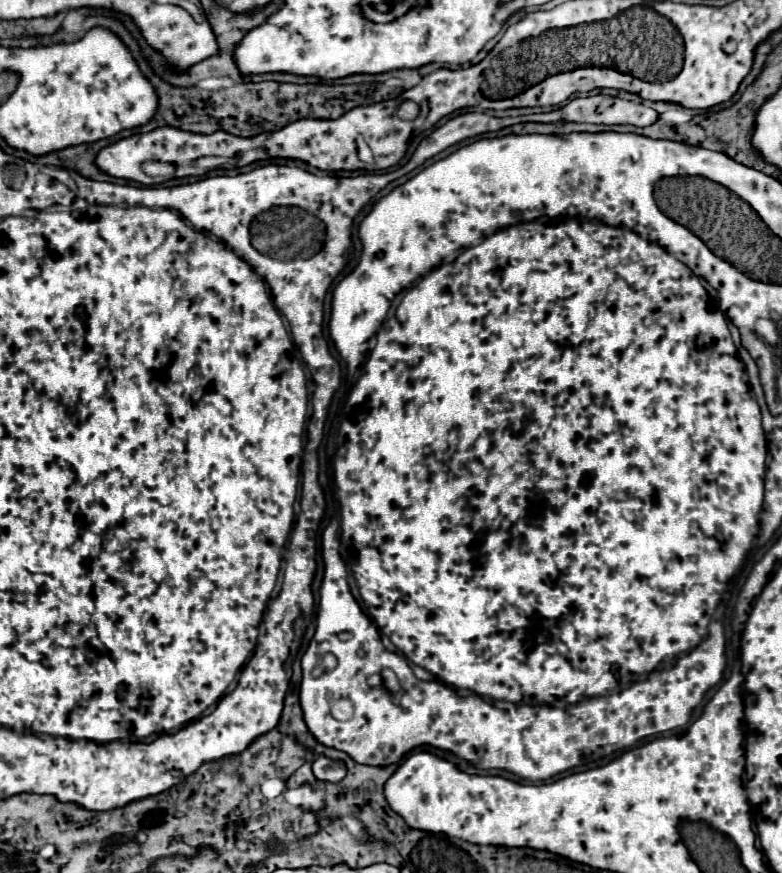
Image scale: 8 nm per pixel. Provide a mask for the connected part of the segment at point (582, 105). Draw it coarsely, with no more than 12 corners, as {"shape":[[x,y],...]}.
{"shape":[[609,95],[579,97],[547,123],[647,127],[657,111]]}

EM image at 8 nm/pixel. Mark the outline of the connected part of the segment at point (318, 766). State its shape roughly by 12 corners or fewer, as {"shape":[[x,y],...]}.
{"shape":[[317,757],[313,773],[319,781],[337,783],[345,777],[345,765]]}

